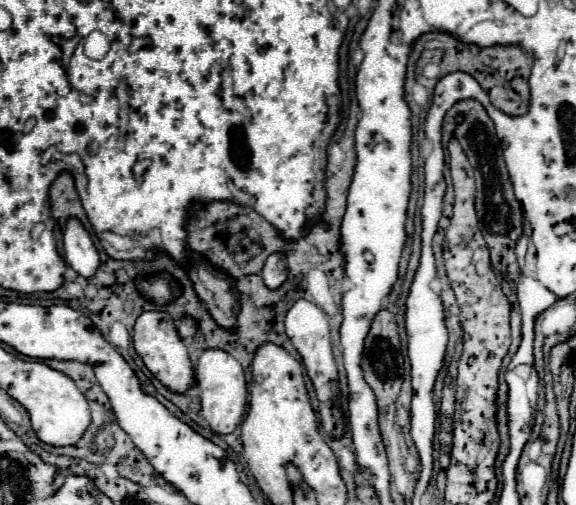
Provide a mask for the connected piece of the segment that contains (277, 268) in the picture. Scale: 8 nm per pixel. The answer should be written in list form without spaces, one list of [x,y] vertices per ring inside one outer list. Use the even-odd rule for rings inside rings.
[[[274,252],[268,257],[262,269],[262,278],[270,290],[284,284],[284,280],[288,278],[288,262],[284,252]]]

